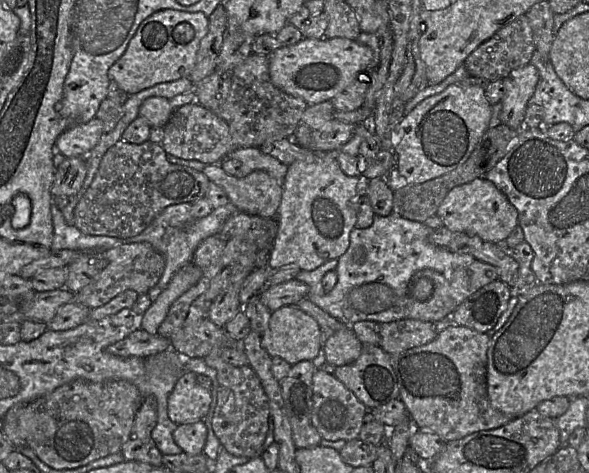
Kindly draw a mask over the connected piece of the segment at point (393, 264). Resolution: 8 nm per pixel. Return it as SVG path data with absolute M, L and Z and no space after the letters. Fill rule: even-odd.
M392 213L385 217L375 214L370 227L353 228L349 246L342 256L312 271L301 271L295 280L308 286L307 298L313 304L346 326L359 321L385 324L404 319L408 285L417 271L430 269L441 274L450 274L475 260L470 254L454 253L433 245L429 241L433 231L423 223ZM331 270L337 273L338 279L336 285L325 292L321 281Z

